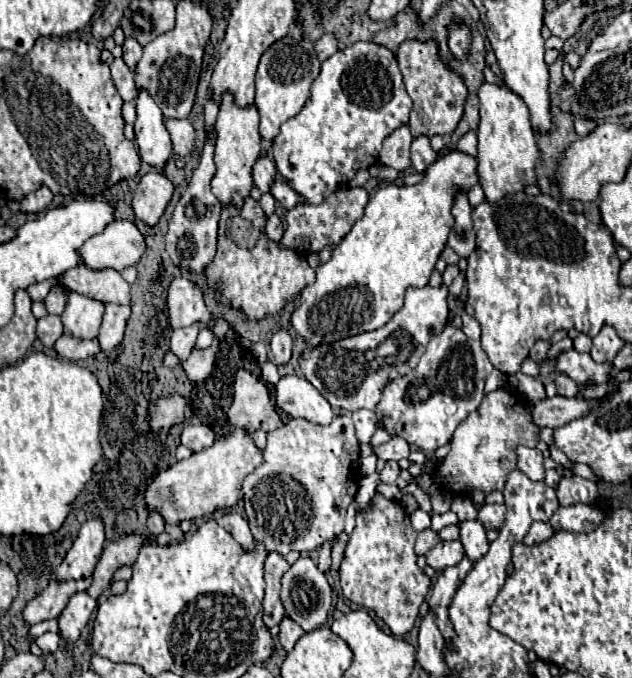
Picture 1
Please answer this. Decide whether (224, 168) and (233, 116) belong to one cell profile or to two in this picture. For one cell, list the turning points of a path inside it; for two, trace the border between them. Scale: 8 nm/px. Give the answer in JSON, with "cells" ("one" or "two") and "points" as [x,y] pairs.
{"cells":"one","points":[[228,142]]}

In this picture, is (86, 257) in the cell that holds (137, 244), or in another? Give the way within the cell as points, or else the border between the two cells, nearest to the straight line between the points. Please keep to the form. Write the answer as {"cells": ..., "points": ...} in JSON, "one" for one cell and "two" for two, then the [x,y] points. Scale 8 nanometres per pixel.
{"cells":"one","points":[[138,245]]}

